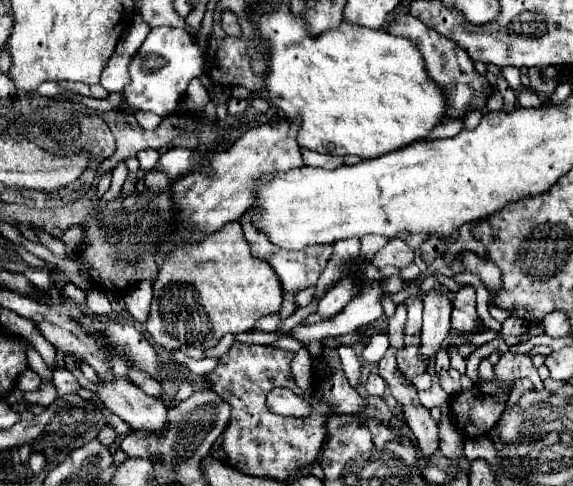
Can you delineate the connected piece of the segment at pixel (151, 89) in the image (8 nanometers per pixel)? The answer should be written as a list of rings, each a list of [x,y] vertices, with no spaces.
[[[158,26],[152,28],[144,44],[138,48],[136,56],[130,60],[128,74],[130,84],[124,88],[124,98],[130,106],[138,110],[150,110],[158,116],[168,116],[174,112],[178,100],[184,96],[190,80],[204,72],[204,54],[184,28]]]

